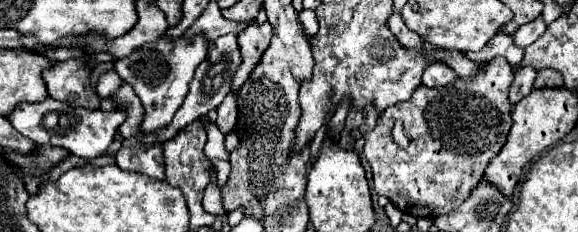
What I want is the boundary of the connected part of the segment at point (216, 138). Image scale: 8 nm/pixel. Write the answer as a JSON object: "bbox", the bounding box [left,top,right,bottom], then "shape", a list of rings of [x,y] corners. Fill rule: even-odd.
{"bbox":[203,116,229,162],"shape":[[[205,116],[203,120],[207,122],[207,134],[209,134],[209,140],[207,140],[207,144],[205,144],[207,156],[209,156],[211,160],[225,160],[225,162],[229,162],[229,152],[227,152],[225,146],[223,146],[223,140],[225,140],[223,132],[221,132],[207,116]]]}

